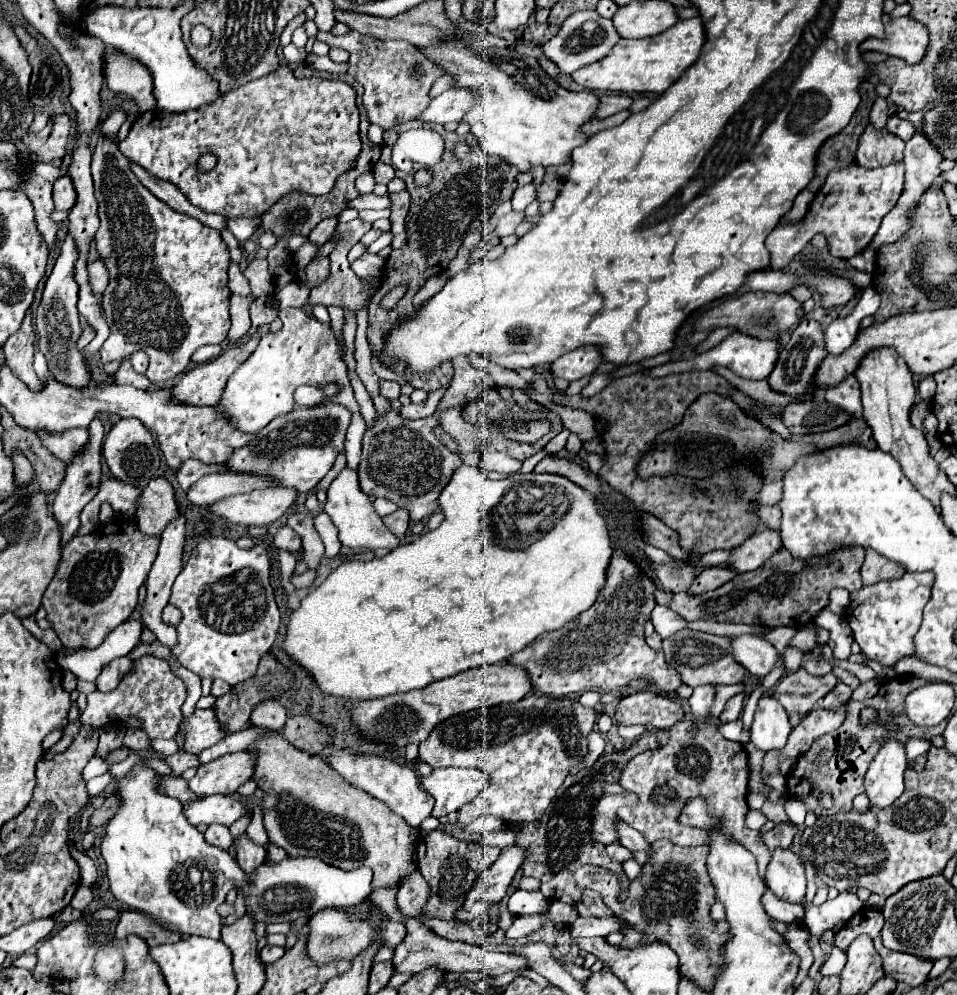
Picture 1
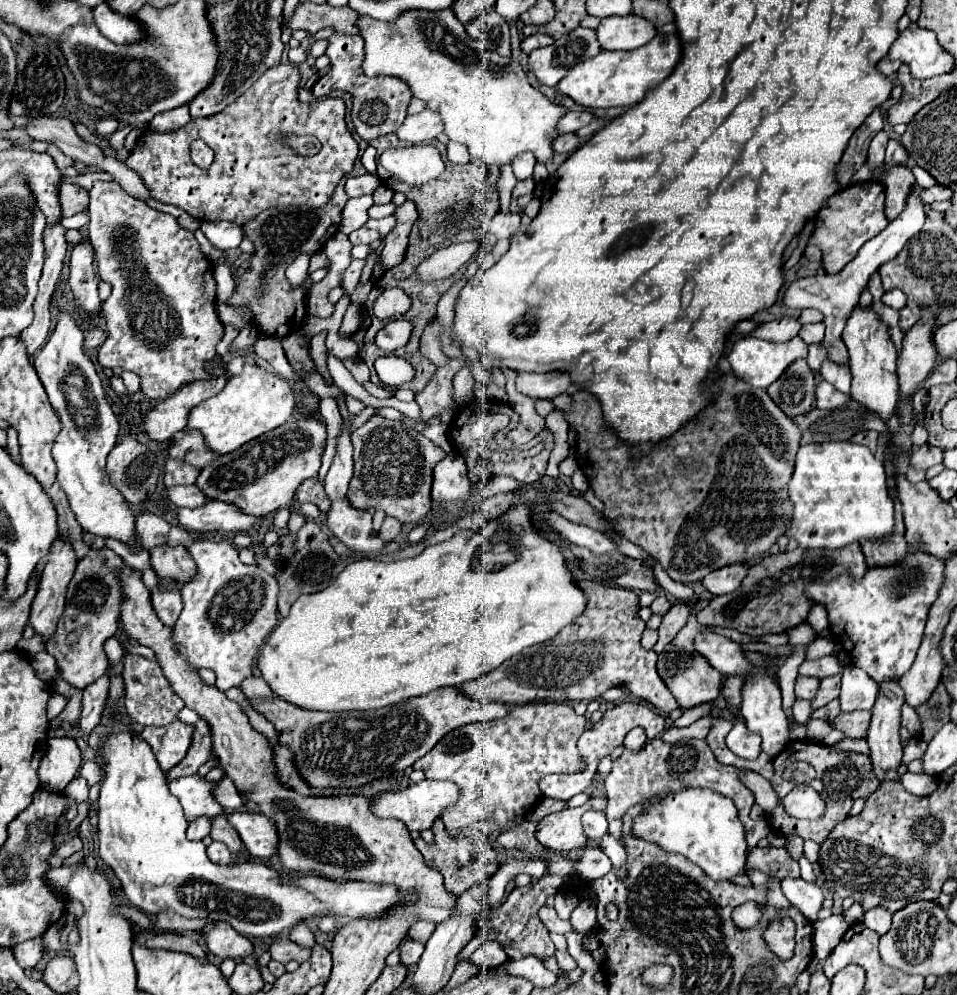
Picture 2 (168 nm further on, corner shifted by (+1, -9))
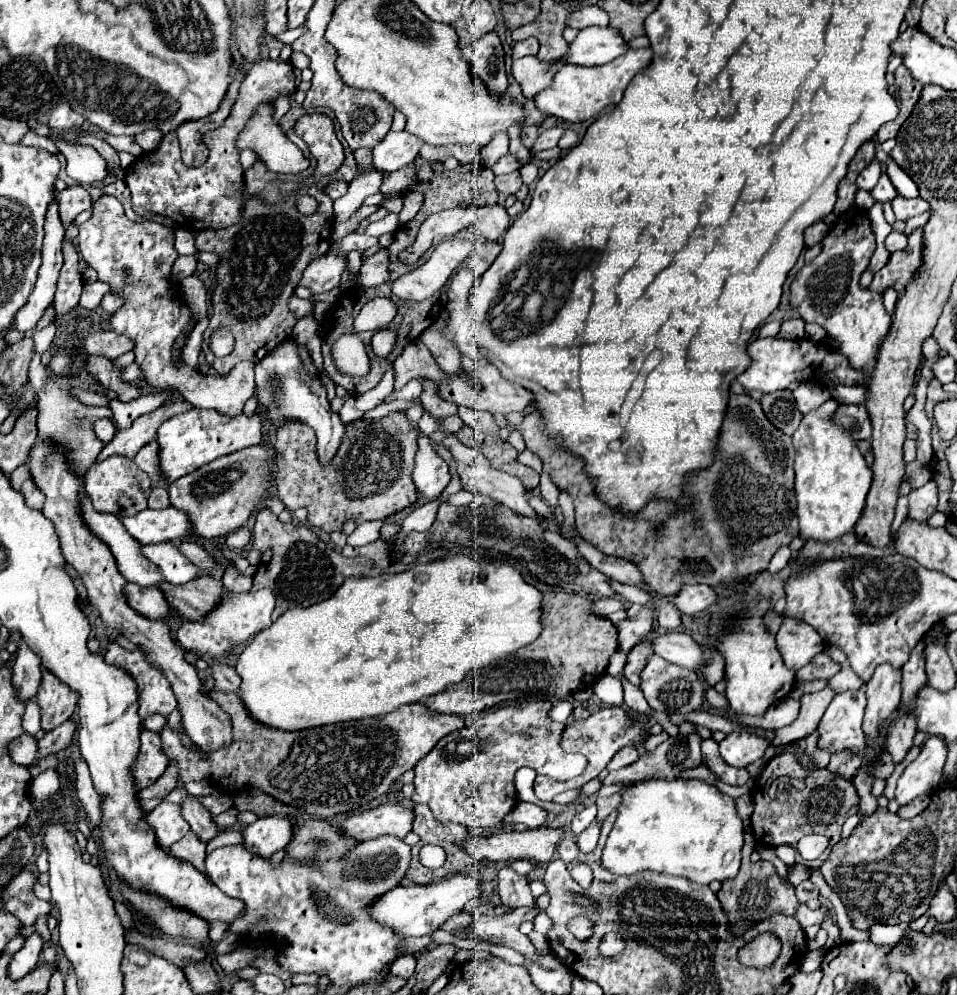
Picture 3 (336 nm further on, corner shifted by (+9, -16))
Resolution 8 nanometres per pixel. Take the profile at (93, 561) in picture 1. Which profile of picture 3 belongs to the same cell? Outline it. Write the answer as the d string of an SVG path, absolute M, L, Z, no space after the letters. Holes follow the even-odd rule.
M43 670L43 682L35 696L35 702L41 708L41 730L49 732L69 720L75 712L77 702L73 700L73 692L65 688L51 672Z

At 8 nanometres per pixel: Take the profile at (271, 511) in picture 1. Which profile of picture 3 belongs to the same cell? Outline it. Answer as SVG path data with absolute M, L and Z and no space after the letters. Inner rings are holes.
M173 506L165 510L147 508L135 516L123 518L121 522L139 544L181 540L185 538L185 532L189 532L189 520L185 520L185 512L177 512Z

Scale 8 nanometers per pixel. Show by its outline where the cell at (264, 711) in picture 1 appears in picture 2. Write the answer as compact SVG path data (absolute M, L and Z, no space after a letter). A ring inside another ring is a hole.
M249 677L241 683L241 691L249 697L249 699L275 699L277 695L271 691L271 687L265 683L263 677Z

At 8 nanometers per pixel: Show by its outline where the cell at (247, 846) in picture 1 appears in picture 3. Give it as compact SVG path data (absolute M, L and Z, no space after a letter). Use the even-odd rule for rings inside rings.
M189 796L179 806L181 806L181 816L189 822L191 830L197 832L197 836L201 836L201 840L209 842L209 840L213 840L213 836L219 834L219 828L213 824L211 814L207 812L207 808L203 808L199 804L199 800L195 796Z

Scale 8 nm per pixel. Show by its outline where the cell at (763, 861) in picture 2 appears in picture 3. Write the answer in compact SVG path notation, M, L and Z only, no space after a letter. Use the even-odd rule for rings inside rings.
M745 854L743 862L741 862L741 868L739 868L739 874L731 880L723 880L721 884L721 890L717 892L717 898L723 906L723 912L727 914L727 922L733 930L737 928L749 928L749 926L755 926L759 924L761 920L767 920L771 914L785 914L785 916L795 916L797 908L799 908L799 900L795 896L795 890L793 888L787 888L777 872L775 872L775 866L771 862L765 862L765 860L759 860L759 862L751 862Z

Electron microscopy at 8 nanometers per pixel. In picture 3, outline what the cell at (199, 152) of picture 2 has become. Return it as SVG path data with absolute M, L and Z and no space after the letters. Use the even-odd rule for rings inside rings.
M235 68L235 80L231 82L229 92L227 92L221 108L213 116L207 116L205 120L193 120L191 124L181 124L181 128L177 128L177 138L181 144L181 156L183 156L183 162L187 166L201 166L207 160L209 150L201 140L207 132L219 128L225 122L225 118L229 116L231 106L237 98L237 88L239 88L241 80L243 80L243 74L239 72L239 68Z

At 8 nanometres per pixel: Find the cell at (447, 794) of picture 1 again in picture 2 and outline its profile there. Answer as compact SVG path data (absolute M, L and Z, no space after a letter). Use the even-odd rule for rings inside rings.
M425 779L417 785L409 785L403 791L385 793L383 797L379 797L375 801L375 805L371 809L381 819L387 819L387 817L401 819L409 827L409 831L413 831L413 829L425 831L425 829L431 829L435 819L439 819L445 809L453 807L459 797L461 797L461 789L457 785L453 785L453 781L429 781L429 779Z

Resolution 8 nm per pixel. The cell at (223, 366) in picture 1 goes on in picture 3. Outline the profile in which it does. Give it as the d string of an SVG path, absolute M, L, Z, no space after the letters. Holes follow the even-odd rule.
M173 400L163 404L161 408L139 416L133 426L129 430L117 432L115 438L99 452L97 462L109 458L109 456L125 456L125 458L133 458L149 440L157 438L157 430L159 426L169 420L175 414L181 414L185 410L189 410L191 406L185 400Z

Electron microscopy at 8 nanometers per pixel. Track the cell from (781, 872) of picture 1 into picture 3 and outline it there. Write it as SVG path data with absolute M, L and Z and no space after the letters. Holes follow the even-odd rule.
M801 904L795 918L797 918L797 922L799 922L801 926L811 926L811 924L819 924L819 926L821 926L821 924L825 922L825 916L827 916L825 910L821 910L821 908L819 908L819 910L811 910L811 908L807 908L805 904Z

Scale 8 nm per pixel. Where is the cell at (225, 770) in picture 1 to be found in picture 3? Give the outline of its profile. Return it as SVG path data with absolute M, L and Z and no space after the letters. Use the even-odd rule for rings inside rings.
M161 802L153 812L149 812L147 824L155 832L159 848L171 848L171 844L181 840L181 836L185 836L185 832L189 830L189 824L181 820L179 804L169 802Z

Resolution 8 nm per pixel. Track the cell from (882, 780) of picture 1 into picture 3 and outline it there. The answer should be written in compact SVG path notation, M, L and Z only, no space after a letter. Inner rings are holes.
M881 664L875 668L867 686L867 708L863 728L869 742L877 738L877 728L901 702L901 670L891 664Z

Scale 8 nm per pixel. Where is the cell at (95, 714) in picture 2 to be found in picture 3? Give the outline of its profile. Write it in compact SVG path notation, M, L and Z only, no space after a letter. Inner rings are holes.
M67 720L65 724L57 726L55 730L47 732L39 742L37 742L37 760L61 752L63 748L71 746L73 742L73 734L75 734L75 724L71 720Z

